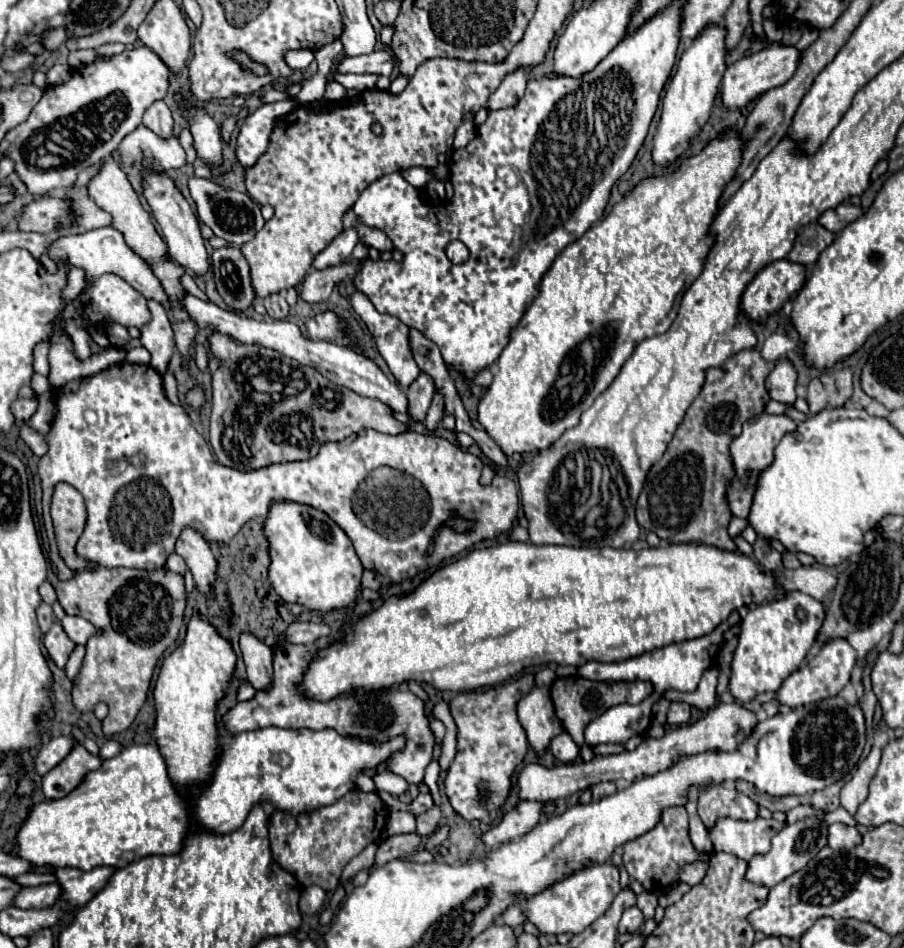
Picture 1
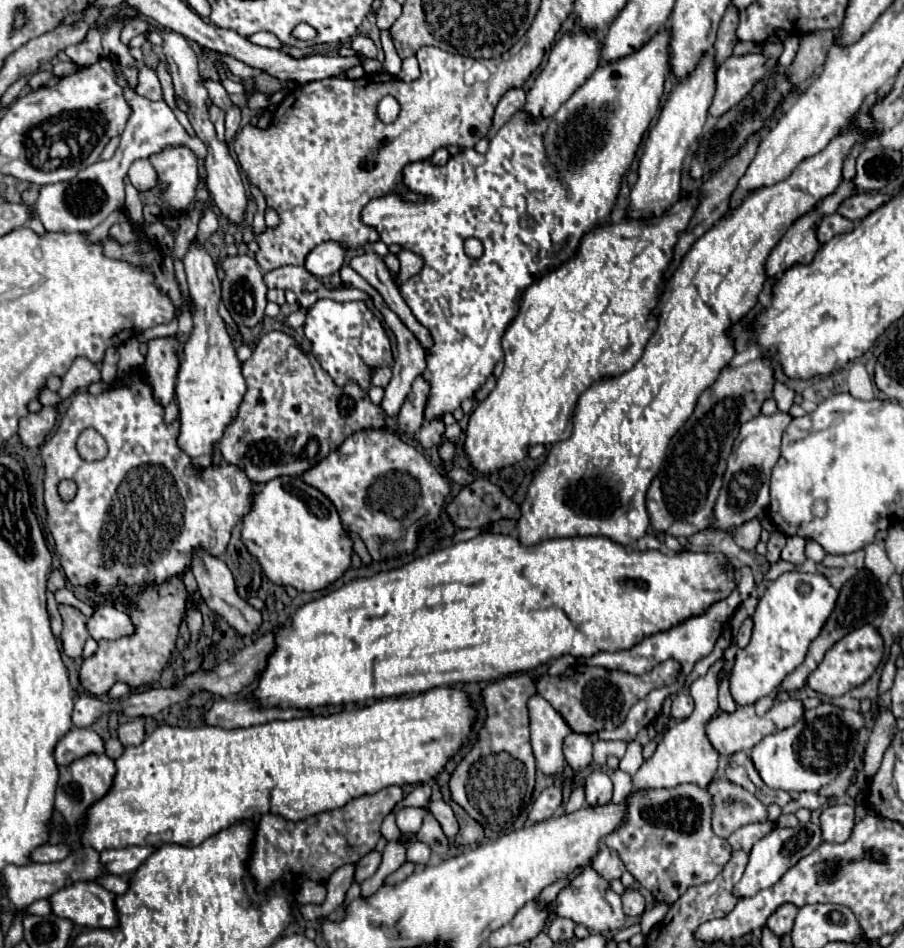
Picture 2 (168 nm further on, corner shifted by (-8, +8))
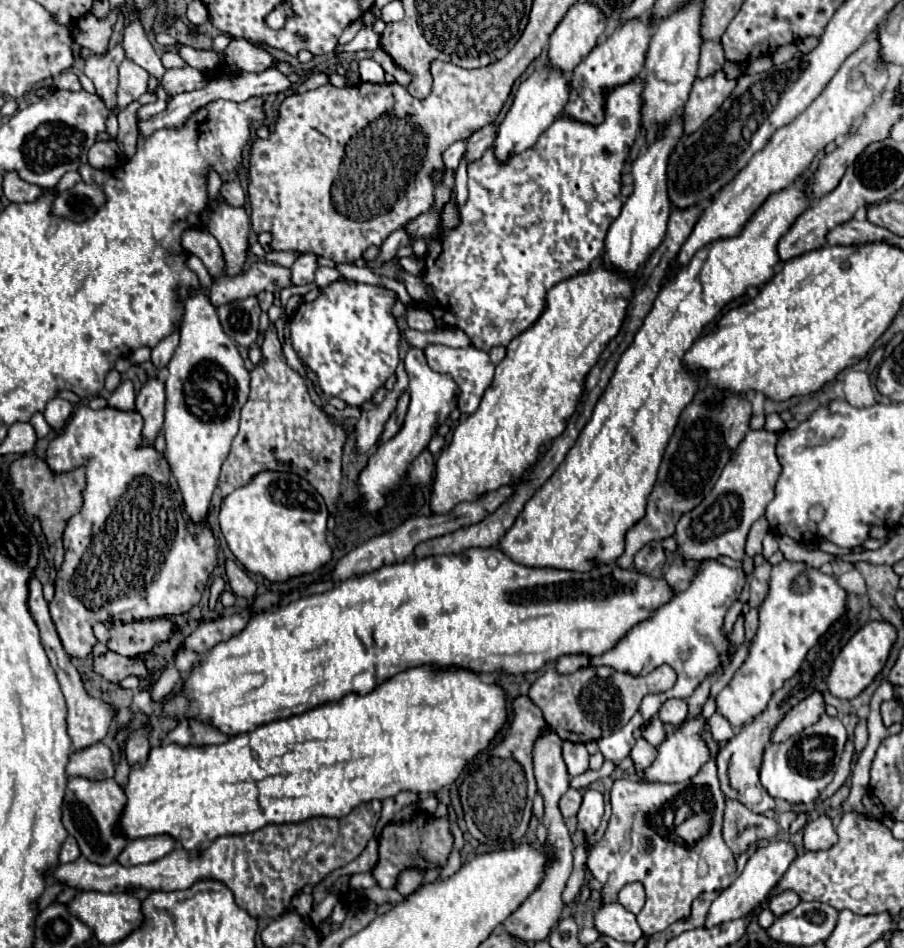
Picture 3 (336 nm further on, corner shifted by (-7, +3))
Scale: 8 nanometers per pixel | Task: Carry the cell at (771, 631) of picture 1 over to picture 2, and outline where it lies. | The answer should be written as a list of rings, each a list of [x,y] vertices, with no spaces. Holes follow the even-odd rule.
[[[790,571],[770,583],[752,615],[752,639],[736,653],[736,663],[730,675],[730,691],[738,705],[756,703],[770,695],[784,677],[804,661],[810,641],[818,637],[836,605],[836,599],[838,591],[818,573]]]

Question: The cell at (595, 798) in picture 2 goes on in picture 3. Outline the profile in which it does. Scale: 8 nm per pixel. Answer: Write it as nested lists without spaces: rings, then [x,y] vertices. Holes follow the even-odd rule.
[[[587,790],[583,794],[583,804],[581,810],[577,812],[577,828],[585,834],[591,836],[603,820],[603,794],[597,790]]]

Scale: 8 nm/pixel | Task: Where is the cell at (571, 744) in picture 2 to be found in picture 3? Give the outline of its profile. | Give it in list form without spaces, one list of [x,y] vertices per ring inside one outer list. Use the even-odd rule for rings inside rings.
[[[565,742],[563,744],[563,760],[567,764],[567,770],[569,770],[571,778],[589,770],[589,752],[585,750],[583,744]]]

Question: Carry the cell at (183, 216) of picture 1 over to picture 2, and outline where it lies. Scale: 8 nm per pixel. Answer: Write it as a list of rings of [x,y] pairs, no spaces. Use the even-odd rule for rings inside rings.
[[[192,239],[182,261],[196,311],[192,313],[194,329],[184,345],[184,363],[180,365],[176,379],[176,401],[180,407],[178,445],[192,457],[196,467],[208,467],[212,463],[212,447],[220,441],[224,427],[236,417],[246,383],[240,373],[240,361],[236,359],[232,339],[226,333],[224,319],[218,315],[220,279],[212,257],[202,243]]]

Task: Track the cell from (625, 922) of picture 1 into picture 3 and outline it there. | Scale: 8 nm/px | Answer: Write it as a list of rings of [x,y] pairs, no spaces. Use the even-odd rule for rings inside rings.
[[[629,882],[619,892],[619,904],[623,904],[629,912],[637,914],[645,904],[645,890],[641,882]]]

